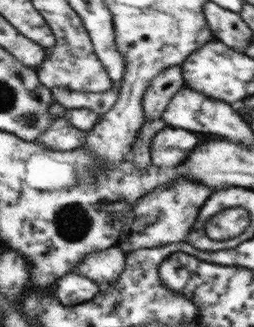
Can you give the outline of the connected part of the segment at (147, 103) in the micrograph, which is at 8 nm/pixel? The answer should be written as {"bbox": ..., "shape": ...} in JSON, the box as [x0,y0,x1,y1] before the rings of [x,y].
{"bbox":[141,65,185,120],"shape":[[[181,65],[165,68],[161,70],[161,74],[151,78],[141,100],[144,117],[149,117],[149,120],[162,118],[162,112],[169,105],[173,95],[185,85],[183,82]]]}

